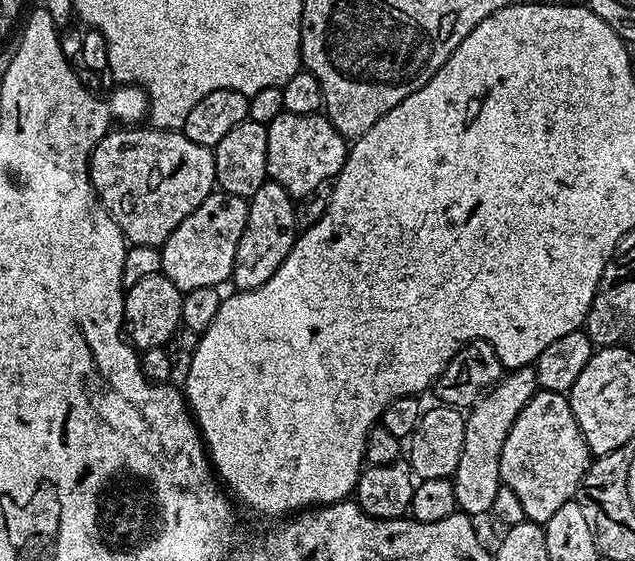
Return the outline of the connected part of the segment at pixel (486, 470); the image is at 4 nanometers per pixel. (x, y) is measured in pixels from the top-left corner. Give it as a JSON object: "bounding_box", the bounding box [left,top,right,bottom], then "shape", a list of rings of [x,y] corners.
{"bounding_box":[453,367,538,515],"shape":[[[523,367],[507,372],[493,389],[482,394],[474,402],[466,418],[467,445],[460,451],[460,463],[453,475],[458,509],[467,515],[486,513],[498,501],[498,489],[502,485],[500,455],[504,451],[504,439],[520,415],[520,411],[538,392],[538,374],[533,368]]]}

